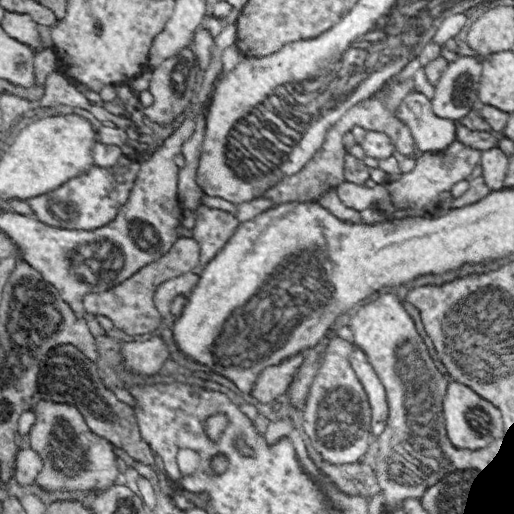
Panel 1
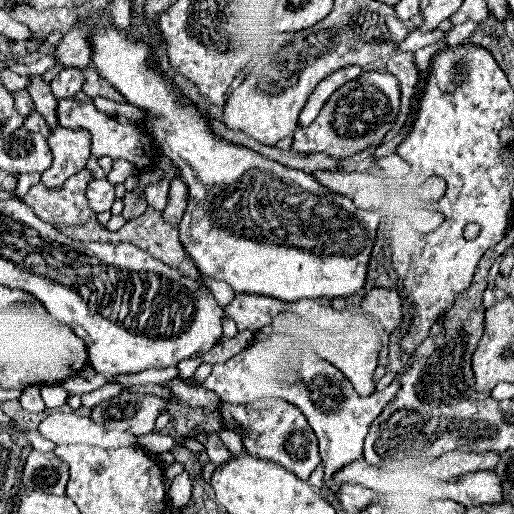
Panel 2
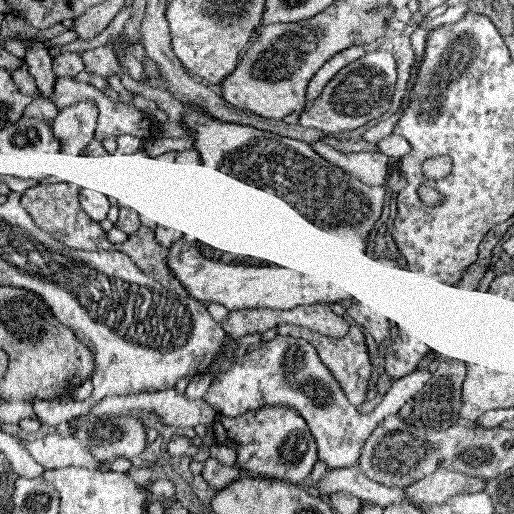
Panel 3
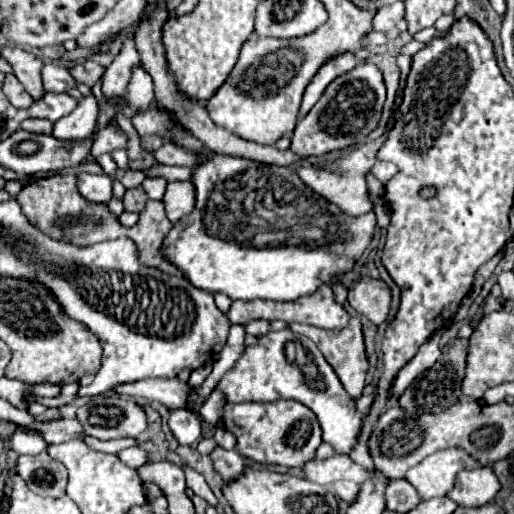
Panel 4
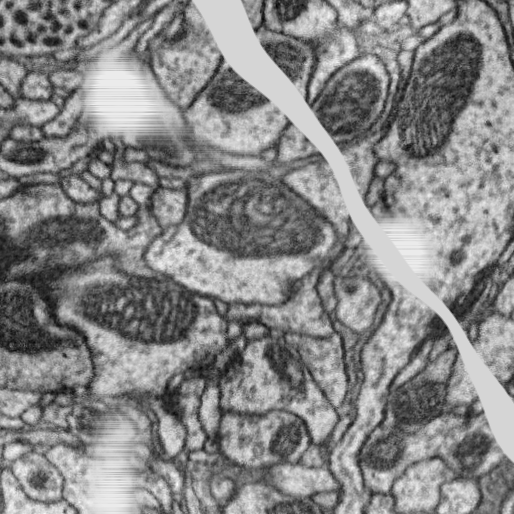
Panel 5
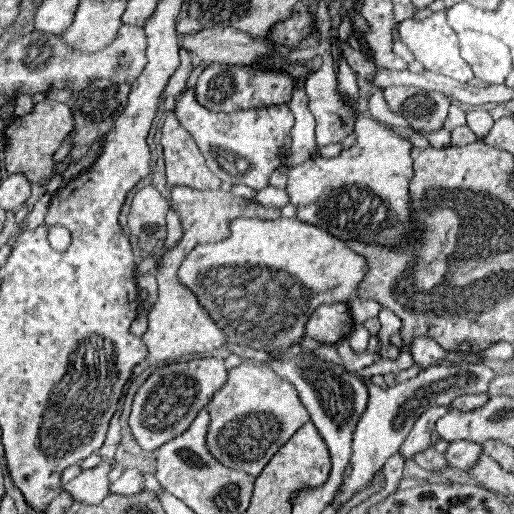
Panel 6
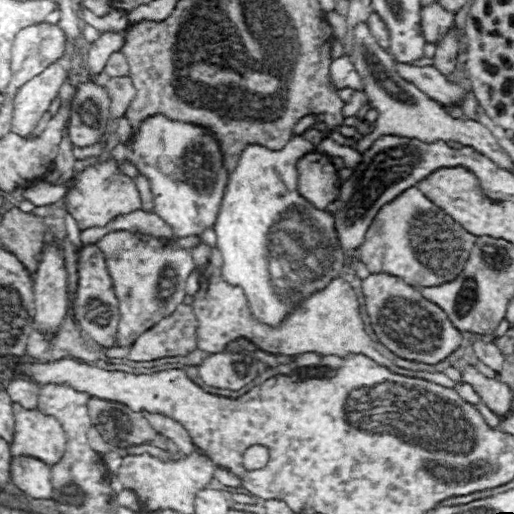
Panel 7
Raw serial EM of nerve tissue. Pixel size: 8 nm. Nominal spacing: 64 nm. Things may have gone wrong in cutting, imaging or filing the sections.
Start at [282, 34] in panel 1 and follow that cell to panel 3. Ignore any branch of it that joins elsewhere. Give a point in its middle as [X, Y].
[44, 360]

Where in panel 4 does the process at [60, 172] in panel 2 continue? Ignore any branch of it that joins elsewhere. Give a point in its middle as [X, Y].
[79, 125]

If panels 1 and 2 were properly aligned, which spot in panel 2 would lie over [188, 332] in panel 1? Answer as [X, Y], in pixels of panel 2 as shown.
[355, 286]

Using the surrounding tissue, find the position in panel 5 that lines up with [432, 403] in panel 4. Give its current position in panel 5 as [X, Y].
[418, 413]

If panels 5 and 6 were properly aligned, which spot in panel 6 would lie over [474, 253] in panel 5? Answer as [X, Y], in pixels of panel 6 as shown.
[44, 243]

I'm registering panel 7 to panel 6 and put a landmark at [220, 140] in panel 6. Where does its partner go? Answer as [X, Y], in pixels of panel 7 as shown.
[144, 305]

